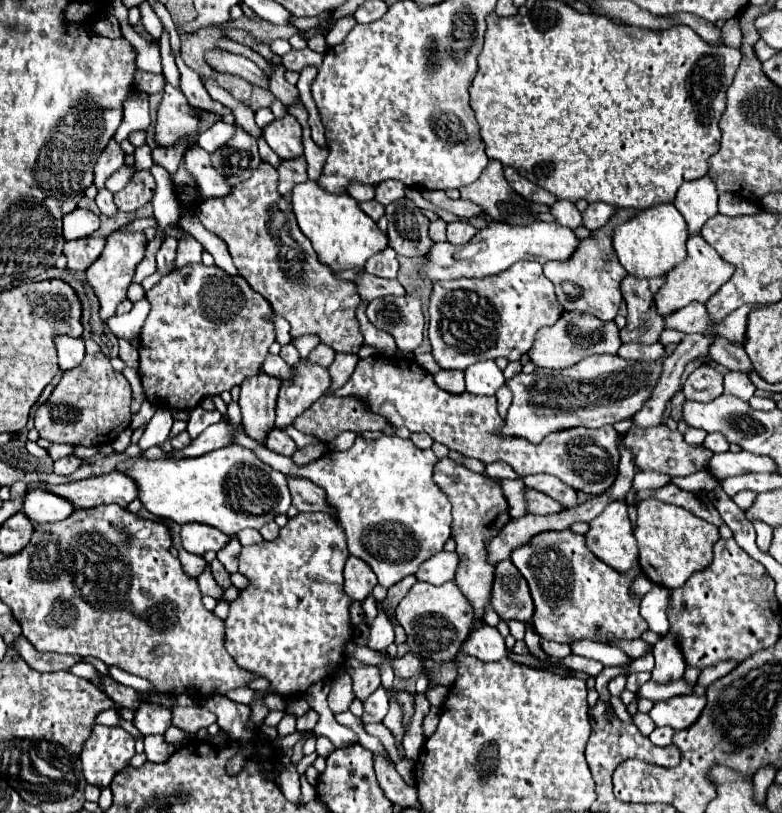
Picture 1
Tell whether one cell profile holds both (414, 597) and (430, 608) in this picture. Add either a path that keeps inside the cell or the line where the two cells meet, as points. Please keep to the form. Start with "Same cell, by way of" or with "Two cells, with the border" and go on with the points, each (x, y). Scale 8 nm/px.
Same cell, by way of (424, 598)

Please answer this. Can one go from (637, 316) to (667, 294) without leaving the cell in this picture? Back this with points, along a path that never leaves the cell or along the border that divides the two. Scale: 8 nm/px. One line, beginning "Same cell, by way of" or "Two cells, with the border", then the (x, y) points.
Two cells, with the border (663, 318), (657, 312), (654, 295), (665, 283), (665, 276)

